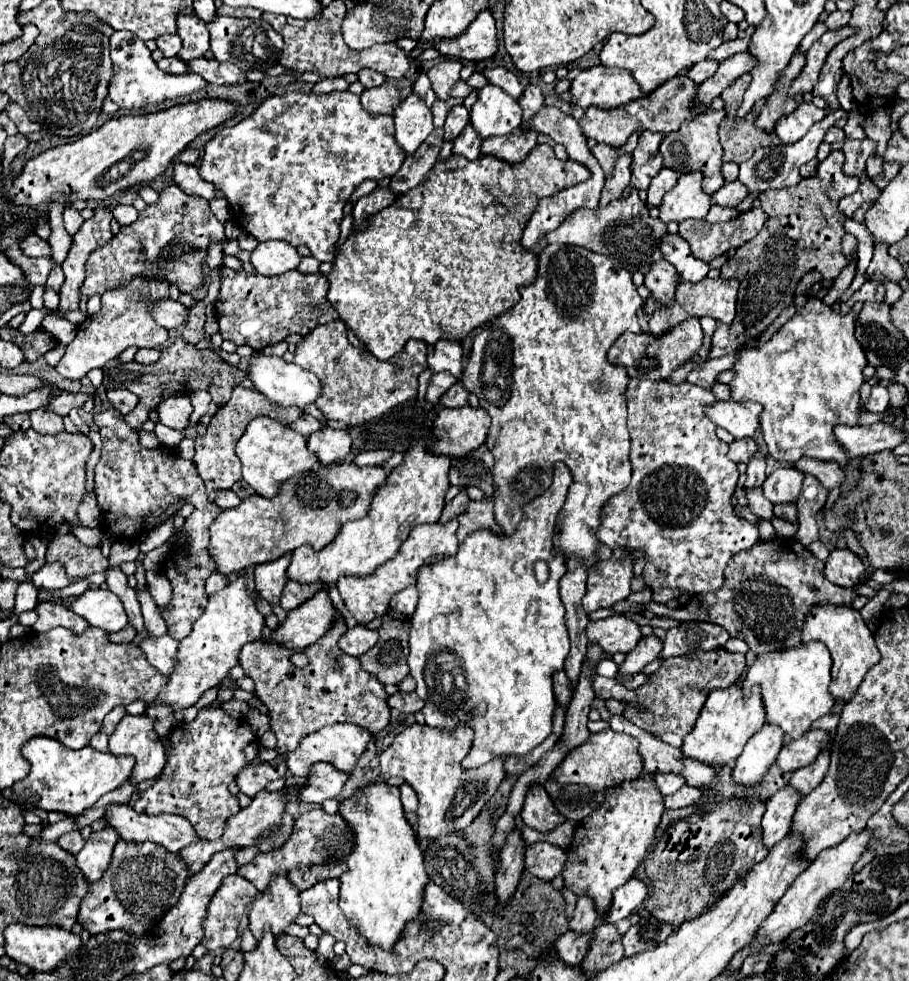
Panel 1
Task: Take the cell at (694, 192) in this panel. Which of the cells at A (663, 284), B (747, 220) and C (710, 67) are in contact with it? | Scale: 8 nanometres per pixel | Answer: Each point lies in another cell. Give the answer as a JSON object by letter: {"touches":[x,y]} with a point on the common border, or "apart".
{"A":"apart","B":{"touches":[692,218]},"C":"apart"}

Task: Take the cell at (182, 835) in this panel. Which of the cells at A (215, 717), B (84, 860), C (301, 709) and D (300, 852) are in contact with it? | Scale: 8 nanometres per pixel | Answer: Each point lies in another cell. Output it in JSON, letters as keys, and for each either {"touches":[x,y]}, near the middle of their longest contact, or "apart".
{"A":{"touches":[170,814]},"B":{"touches":[115,830]},"C":"apart","D":"apart"}

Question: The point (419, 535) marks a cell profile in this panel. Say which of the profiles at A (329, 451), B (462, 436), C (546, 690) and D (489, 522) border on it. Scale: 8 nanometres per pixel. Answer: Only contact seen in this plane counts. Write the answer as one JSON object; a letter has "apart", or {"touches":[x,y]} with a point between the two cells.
{"A":"apart","B":"apart","C":{"touches":[435,561]},"D":{"touches":[456,529]}}

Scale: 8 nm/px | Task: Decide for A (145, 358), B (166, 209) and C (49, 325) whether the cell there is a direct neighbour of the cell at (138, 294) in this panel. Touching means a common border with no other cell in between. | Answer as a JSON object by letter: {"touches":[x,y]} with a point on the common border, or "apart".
{"A":{"touches":[146,347]},"B":{"touches":[141,281]},"C":{"touches":[74,335]}}

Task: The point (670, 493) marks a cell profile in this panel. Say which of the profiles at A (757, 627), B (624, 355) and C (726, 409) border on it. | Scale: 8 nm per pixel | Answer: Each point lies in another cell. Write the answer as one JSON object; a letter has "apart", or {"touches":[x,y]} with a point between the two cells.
{"A":{"touches":[724,569]},"B":{"touches":[648,379]},"C":{"touches":[708,415]}}

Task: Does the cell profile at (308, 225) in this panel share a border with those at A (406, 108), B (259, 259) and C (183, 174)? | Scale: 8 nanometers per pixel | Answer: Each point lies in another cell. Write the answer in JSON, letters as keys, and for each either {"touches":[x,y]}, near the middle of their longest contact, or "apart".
{"A":{"touches":[396,139]},"B":{"touches":[280,240]},"C":{"touches":[206,180]}}

